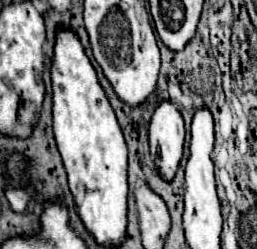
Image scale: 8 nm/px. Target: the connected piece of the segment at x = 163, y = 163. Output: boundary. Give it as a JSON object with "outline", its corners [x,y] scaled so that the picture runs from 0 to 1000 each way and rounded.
{"outline":[[[630,402],[584,482],[584,610],[638,723],[669,723],[716,602],[716,482],[700,442],[661,410]]]}

